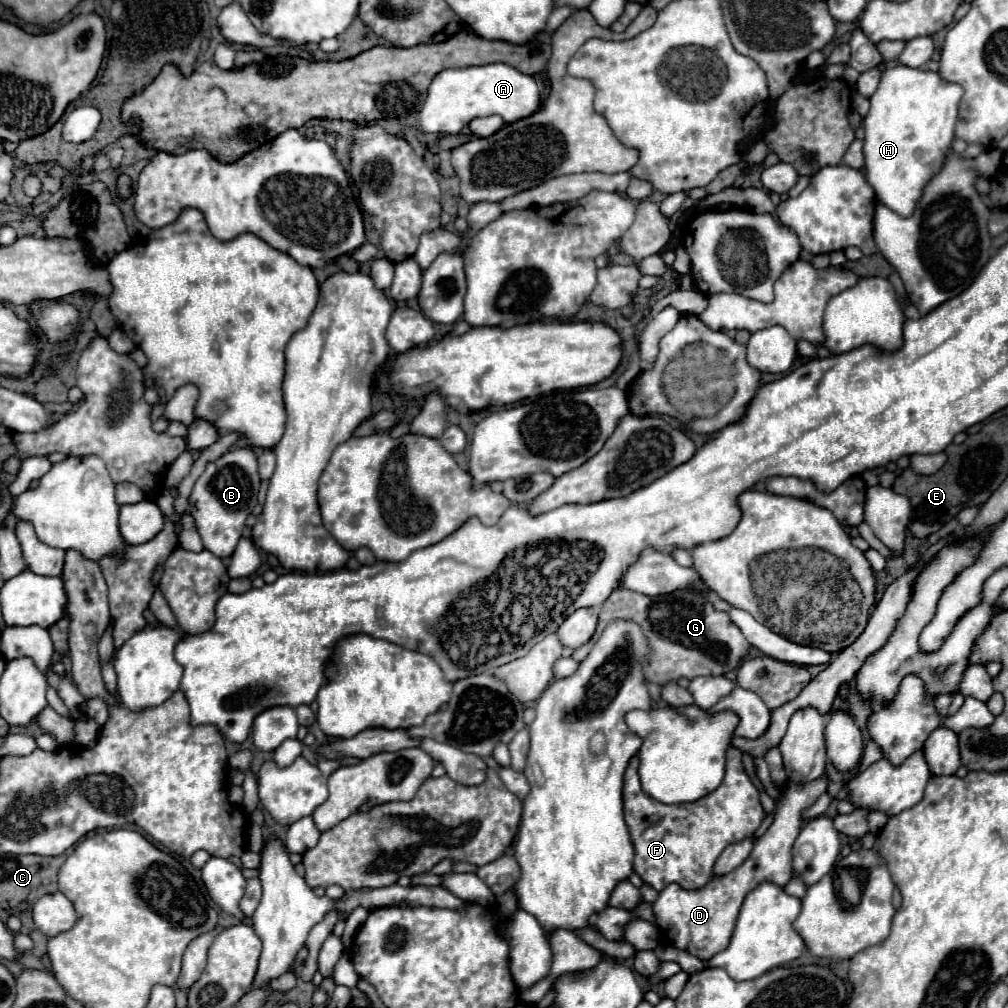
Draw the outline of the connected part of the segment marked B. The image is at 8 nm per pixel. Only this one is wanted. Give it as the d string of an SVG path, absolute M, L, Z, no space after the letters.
M251 447L233 449L207 465L205 473L195 481L193 493L189 497L189 503L195 507L191 509L191 515L197 523L197 531L205 549L221 559L231 557L237 541L241 539L245 519L257 505L259 483L261 479L257 471L257 453Z

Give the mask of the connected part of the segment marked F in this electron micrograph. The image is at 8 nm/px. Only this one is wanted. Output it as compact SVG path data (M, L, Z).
M735 747L727 751L723 783L713 793L693 803L665 805L655 801L641 789L641 783L635 775L637 767L639 757L635 755L625 771L623 787L625 821L635 845L633 871L657 891L663 891L671 883L677 883L683 889L701 889L711 879L713 863L721 851L731 843L753 837L765 817L759 801L759 789L745 773L741 751Z

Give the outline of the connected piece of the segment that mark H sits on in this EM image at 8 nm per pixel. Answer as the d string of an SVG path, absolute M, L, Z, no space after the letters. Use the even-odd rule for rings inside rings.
M903 63L883 69L879 87L869 99L871 107L863 121L865 175L879 203L903 217L913 213L913 205L917 205L925 181L941 169L945 153L951 149L961 95L961 85L945 81L935 71L923 71Z

